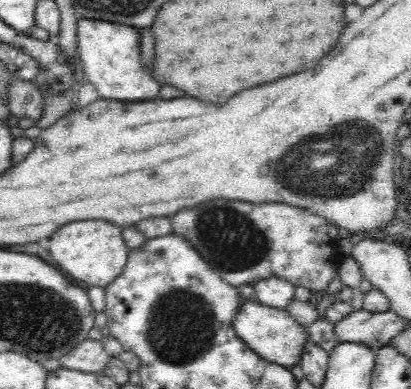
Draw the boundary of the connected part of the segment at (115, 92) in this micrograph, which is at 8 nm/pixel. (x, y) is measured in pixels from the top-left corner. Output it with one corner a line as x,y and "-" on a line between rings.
80,18
77,22
76,43
78,59
87,82
91,82
99,99
143,102
159,92
159,84
145,72
139,56
139,34
133,26

